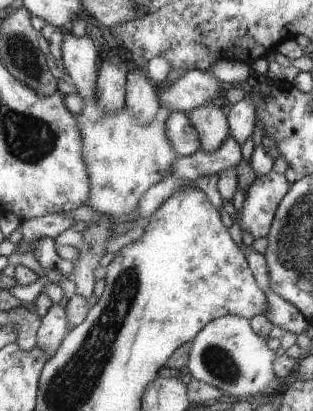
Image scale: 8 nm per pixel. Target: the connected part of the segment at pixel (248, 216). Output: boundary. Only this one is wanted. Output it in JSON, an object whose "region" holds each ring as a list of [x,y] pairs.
{"region":[[[274,171],[266,176],[256,176],[245,194],[242,210],[236,213],[235,228],[248,230],[254,239],[270,234],[277,208],[291,186],[284,174]]]}

